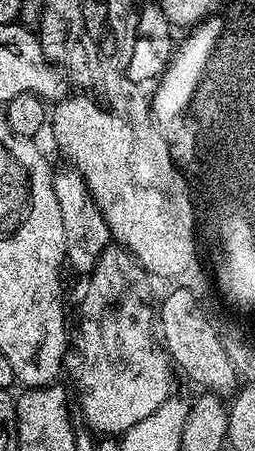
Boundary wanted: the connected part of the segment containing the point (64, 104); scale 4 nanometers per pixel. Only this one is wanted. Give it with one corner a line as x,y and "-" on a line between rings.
67,95
53,106
48,125
54,128
54,141
67,157
69,164
84,179
96,207
104,215
111,238
136,258
151,278
179,279
191,264
191,258
200,257
198,241
194,238
194,201
190,198
191,186
181,169
174,164
168,143
157,128
138,130
130,118
121,112
105,109
93,96

